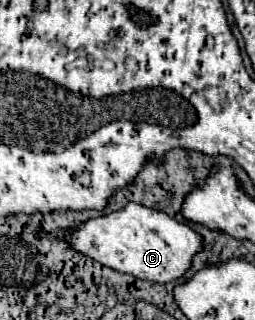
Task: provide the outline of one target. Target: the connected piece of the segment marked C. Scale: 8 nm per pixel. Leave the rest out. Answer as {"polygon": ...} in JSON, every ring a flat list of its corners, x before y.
{"polygon":[[130,202,124,210,88,220,78,230,70,232,66,240,74,250,80,250,112,270,156,284,168,284,184,276,192,266,192,258,204,248,204,238,188,224,136,202]]}

